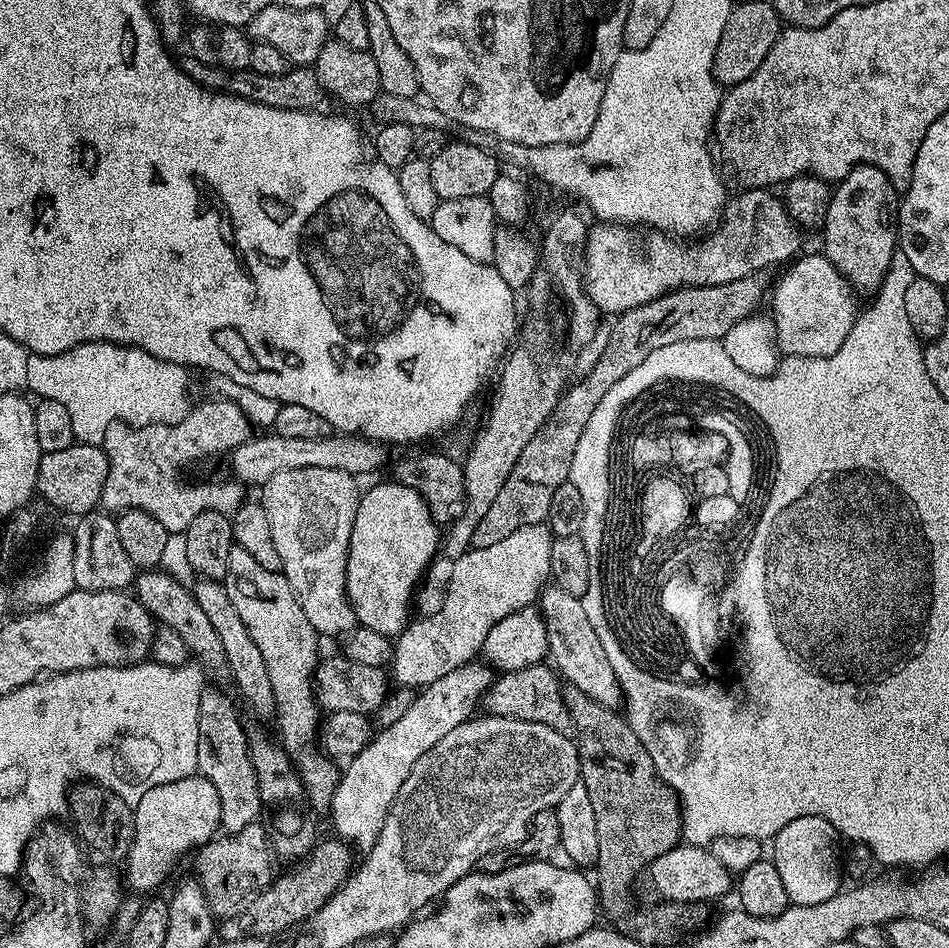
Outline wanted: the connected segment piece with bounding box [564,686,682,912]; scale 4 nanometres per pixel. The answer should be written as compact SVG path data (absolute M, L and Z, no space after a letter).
M571 686L564 688L564 701L572 719L574 743L580 755L580 780L590 794L594 822L598 822L598 864L594 868L598 881L598 904L603 911L605 908L608 912L616 912L623 906L636 872L643 873L659 856L677 847L682 836L682 809L672 789L657 776L654 762L650 754L646 754L646 746L638 742L634 730L617 709L602 706L594 702L594 698L582 694L582 690Z

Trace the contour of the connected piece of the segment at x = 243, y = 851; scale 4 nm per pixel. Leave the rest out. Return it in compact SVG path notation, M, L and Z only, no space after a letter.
M259 823L209 841L194 857L195 879L202 886L212 914L217 918L237 916L274 879L274 856L270 851L267 831Z

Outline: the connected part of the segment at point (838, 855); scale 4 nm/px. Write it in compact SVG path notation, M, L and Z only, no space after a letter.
M794 818L794 822L782 826L782 830L771 837L771 844L771 862L778 870L782 886L786 886L786 894L792 904L818 906L818 902L826 902L826 898L834 898L841 891L842 836L834 826L830 826L830 822L826 822L826 818Z

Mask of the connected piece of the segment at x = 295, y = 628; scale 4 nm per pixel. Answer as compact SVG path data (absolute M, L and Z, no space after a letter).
M235 546L230 550L230 566L226 566L222 583L226 594L230 594L230 602L234 602L234 610L238 610L246 630L250 630L250 638L254 638L266 661L266 671L274 685L276 716L280 720L279 743L294 758L309 805L317 813L327 813L340 782L341 769L336 768L337 761L323 751L311 752L304 748L304 744L310 743L315 736L317 739L322 724L322 709L314 687L316 669L322 659L318 633L310 626L310 618L302 614L302 606L283 572L258 566L248 551Z

